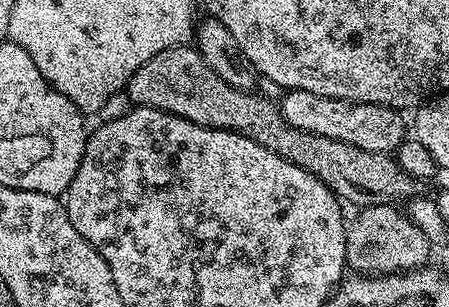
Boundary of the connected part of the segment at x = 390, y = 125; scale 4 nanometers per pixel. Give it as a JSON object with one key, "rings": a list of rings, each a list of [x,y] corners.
{"rings":[[[288,90],[281,95],[280,109],[284,120],[292,128],[307,130],[332,140],[352,144],[372,152],[394,152],[403,142],[406,126],[397,109],[393,106],[377,106],[375,102],[356,102],[351,104],[341,98],[329,98],[303,90]]]}

